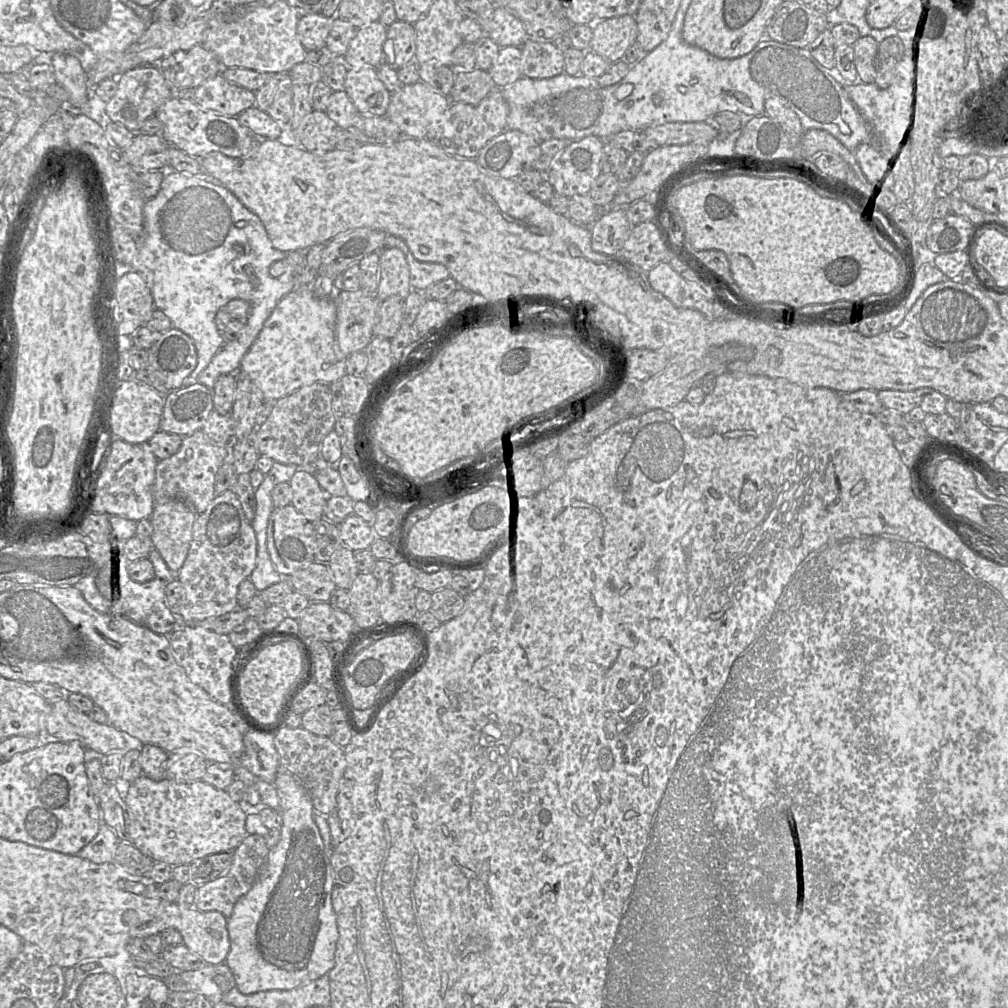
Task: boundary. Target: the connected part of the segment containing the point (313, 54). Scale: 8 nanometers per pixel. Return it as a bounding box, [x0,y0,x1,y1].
[305,46,349,92]

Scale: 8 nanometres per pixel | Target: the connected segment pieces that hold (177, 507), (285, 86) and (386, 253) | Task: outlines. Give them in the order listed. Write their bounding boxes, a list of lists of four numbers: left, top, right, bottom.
[[148,500,197,572],[255,73,294,145],[377,248,412,298]]

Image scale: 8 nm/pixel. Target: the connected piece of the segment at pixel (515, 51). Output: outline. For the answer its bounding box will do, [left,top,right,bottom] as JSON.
[488,47,522,87]

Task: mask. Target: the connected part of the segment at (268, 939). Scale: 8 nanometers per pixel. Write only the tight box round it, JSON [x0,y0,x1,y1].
[225,770,338,994]

